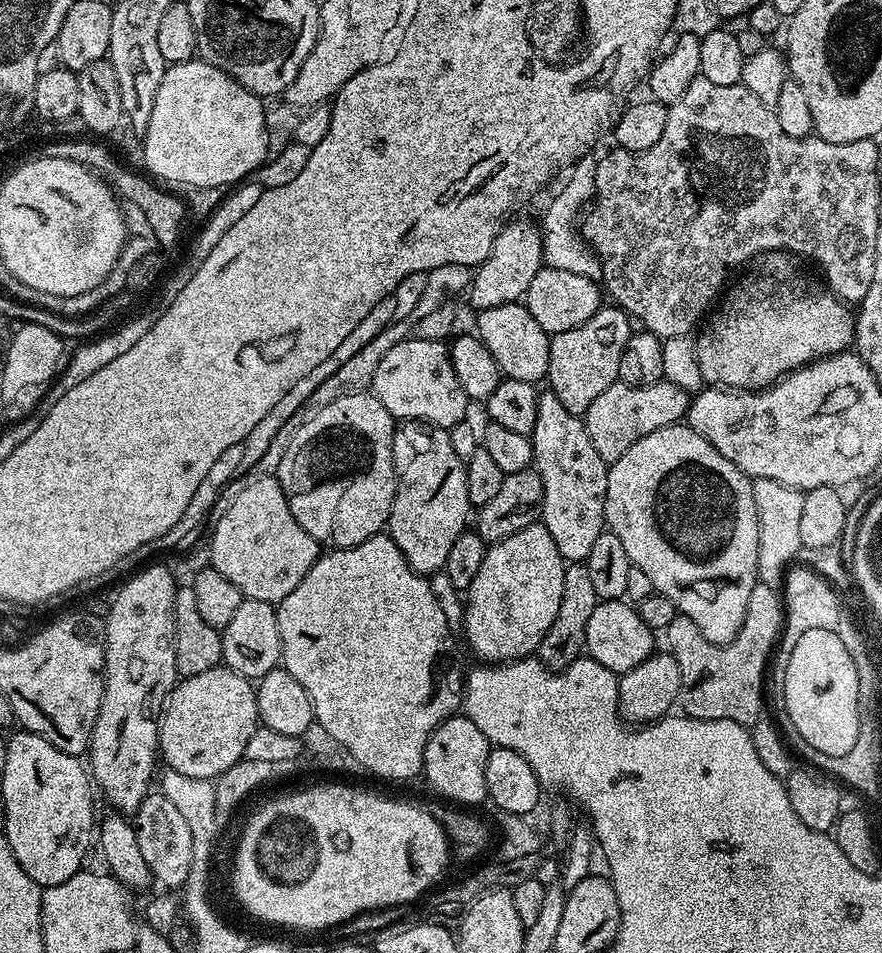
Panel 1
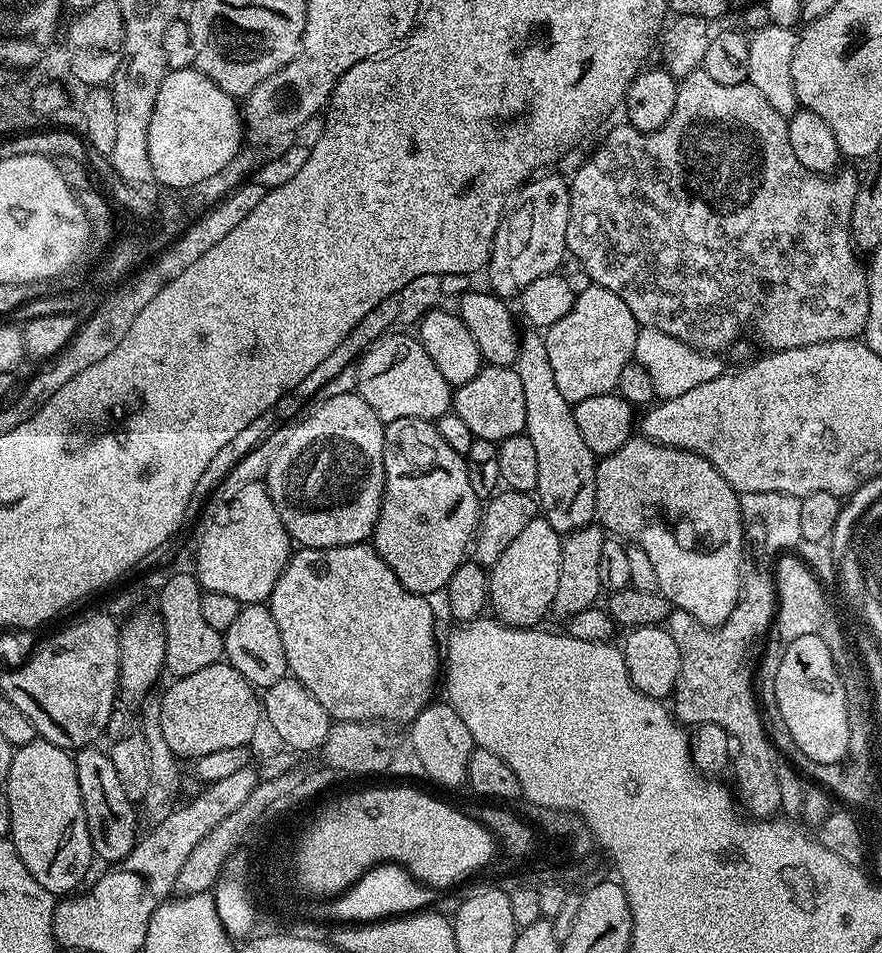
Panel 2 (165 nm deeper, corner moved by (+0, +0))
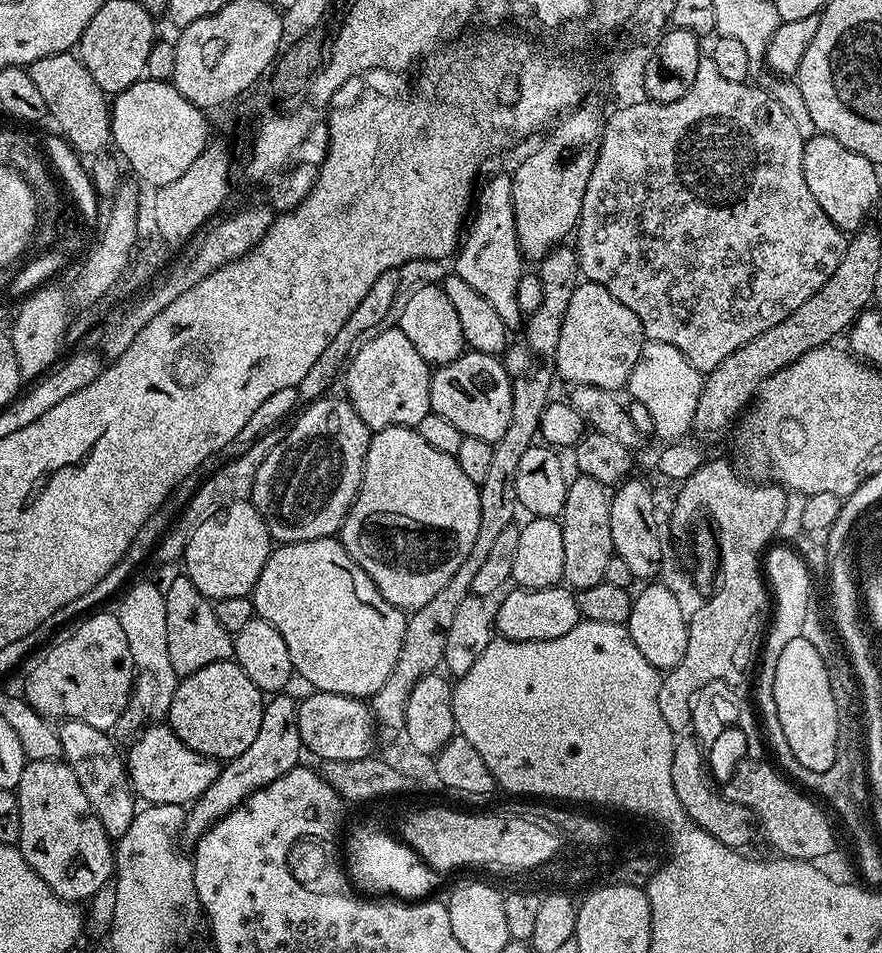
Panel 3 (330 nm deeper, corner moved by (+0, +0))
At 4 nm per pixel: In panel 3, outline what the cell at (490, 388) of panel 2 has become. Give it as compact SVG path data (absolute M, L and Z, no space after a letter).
M466 350L454 362L439 365L432 372L432 411L454 422L464 436L482 438L487 444L495 444L502 434L506 434L506 426L510 426L511 405L512 383L503 363L495 356Z

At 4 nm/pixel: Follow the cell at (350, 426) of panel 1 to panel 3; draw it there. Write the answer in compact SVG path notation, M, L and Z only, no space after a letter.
M347 399L311 401L308 408L292 424L292 429L281 440L273 443L254 478L250 503L266 522L273 541L293 544L303 540L335 537L344 524L346 514L356 501L364 473L364 459L370 439L370 429L358 418Z

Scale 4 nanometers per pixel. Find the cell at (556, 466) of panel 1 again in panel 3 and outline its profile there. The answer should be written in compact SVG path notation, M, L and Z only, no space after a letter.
M492 176L481 183L474 200L474 211L466 224L466 231L455 253L454 275L462 278L473 290L478 290L490 306L494 306L498 318L510 330L521 327L522 313L518 306L518 282L526 271L526 260L516 237L514 206L512 205L512 177Z

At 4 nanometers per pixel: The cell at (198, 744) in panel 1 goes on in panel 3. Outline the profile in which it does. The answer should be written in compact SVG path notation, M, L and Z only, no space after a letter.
M235 659L223 660L202 666L202 670L177 683L166 723L190 750L227 762L242 754L242 750L247 750L254 738L258 738L265 703L265 693L246 678Z

